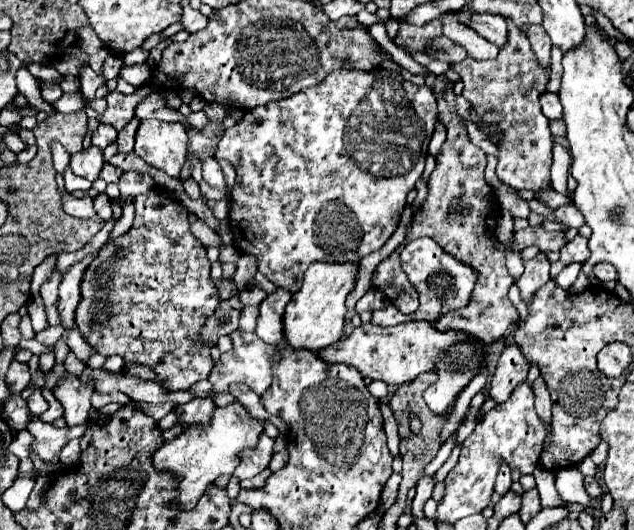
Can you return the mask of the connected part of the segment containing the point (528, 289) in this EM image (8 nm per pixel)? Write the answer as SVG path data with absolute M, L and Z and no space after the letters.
M539 252L531 262L525 262L525 272L517 280L523 302L529 302L535 290L541 288L545 282L549 282L549 266L551 264L543 252Z

